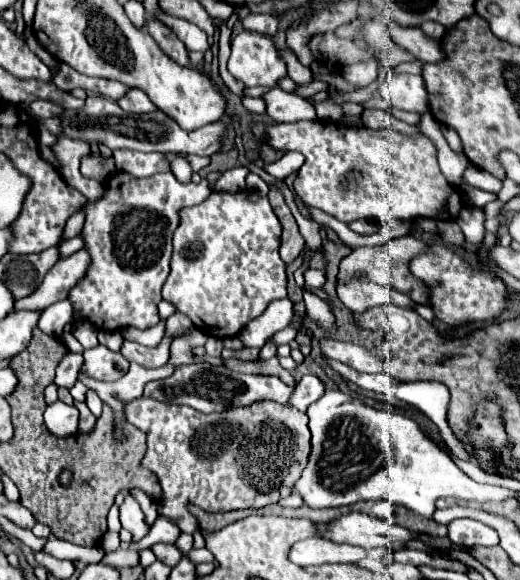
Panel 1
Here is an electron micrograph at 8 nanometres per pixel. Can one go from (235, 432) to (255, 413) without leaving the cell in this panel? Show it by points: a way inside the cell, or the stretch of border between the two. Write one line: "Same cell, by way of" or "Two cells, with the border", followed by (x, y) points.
Same cell, by way of (247, 424)

